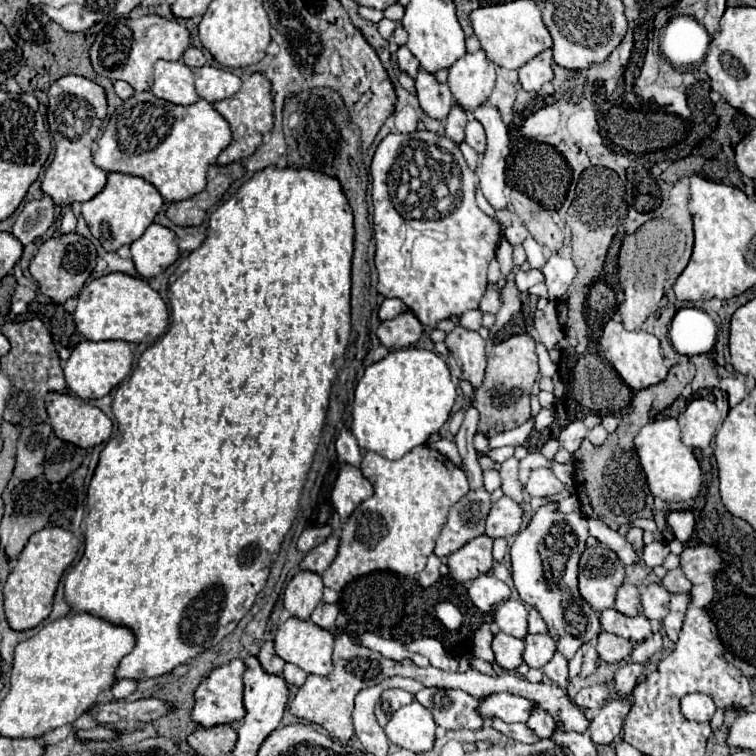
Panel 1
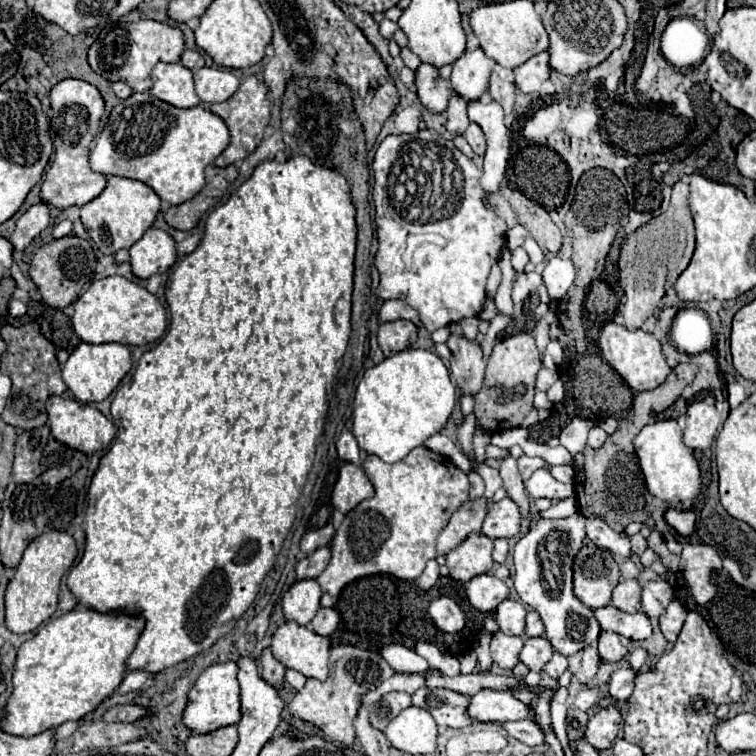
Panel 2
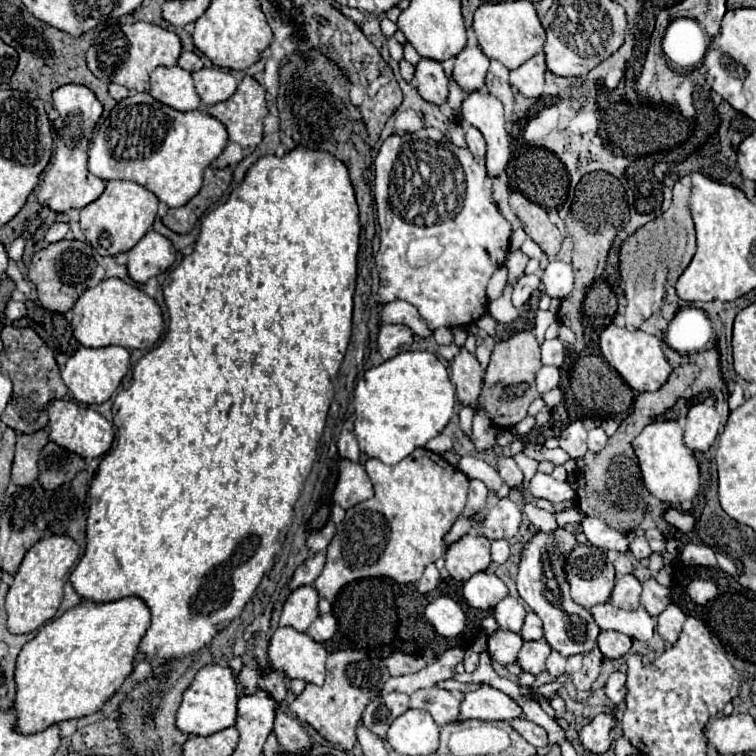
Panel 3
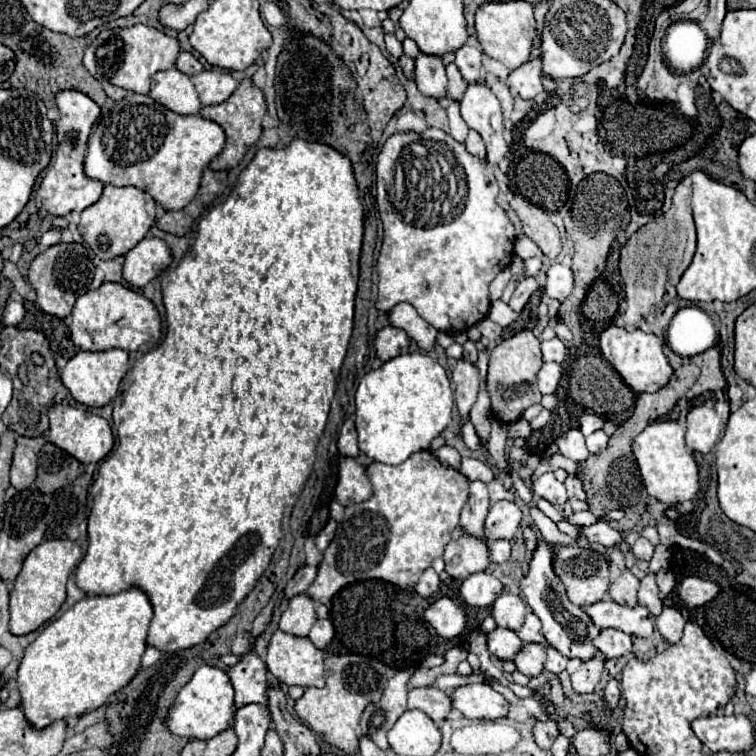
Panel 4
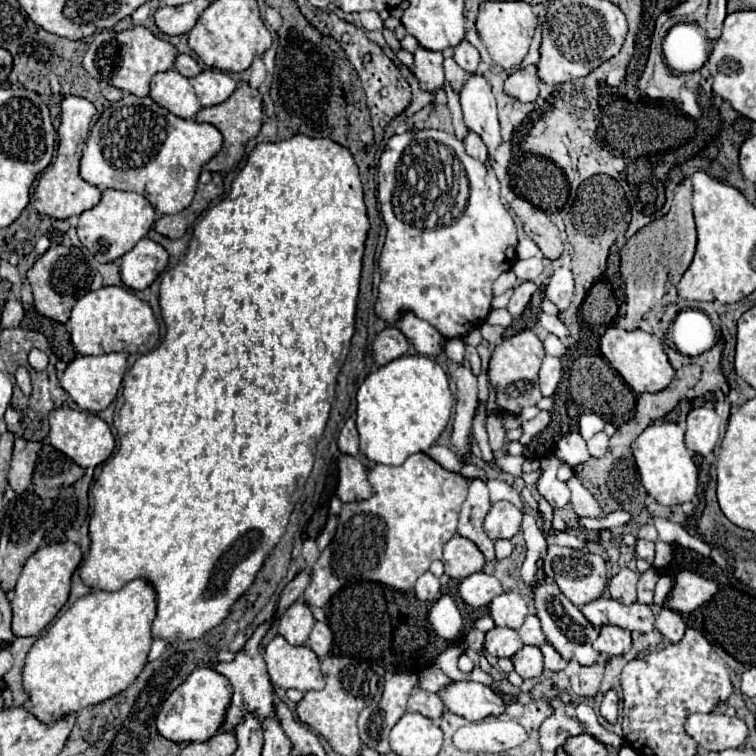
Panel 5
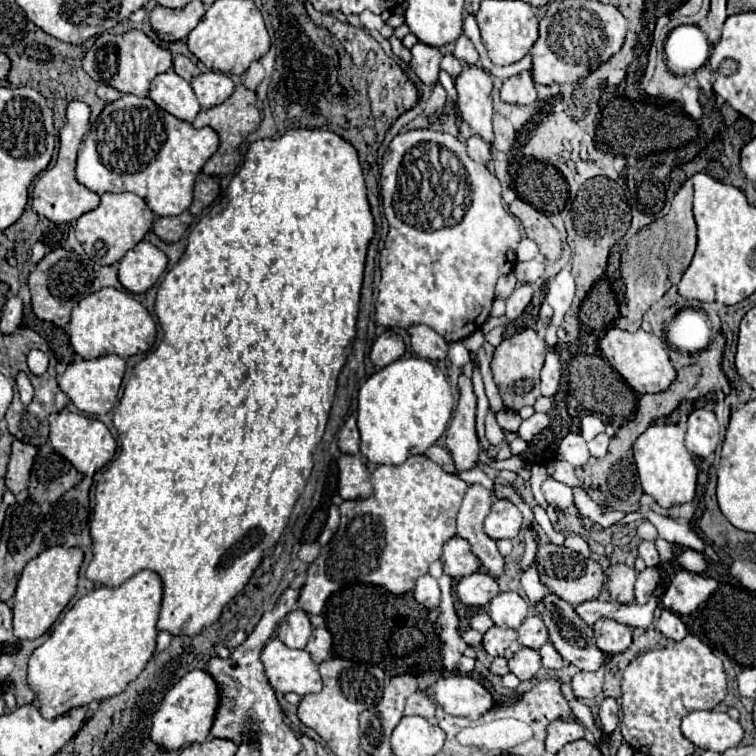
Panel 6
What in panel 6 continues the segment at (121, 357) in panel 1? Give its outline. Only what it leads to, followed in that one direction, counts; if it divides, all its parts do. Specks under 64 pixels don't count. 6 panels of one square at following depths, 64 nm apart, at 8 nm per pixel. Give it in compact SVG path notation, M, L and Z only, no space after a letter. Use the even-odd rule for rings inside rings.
M110 354L110 356L102 356L102 358L94 358L94 360L74 360L66 372L60 376L60 390L66 392L70 396L70 400L74 402L74 406L80 412L92 414L92 416L100 416L112 410L116 398L118 398L118 390L124 378L124 358Z

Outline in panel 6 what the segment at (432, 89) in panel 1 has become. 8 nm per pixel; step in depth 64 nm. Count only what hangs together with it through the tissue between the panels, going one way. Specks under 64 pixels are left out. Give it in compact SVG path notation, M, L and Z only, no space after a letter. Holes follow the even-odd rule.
M418 42L412 48L412 62L410 62L410 66L412 66L412 70L418 74L418 78L424 84L434 86L438 82L440 60L442 60L442 54L440 54L438 48L432 48L432 46L426 46L426 44Z

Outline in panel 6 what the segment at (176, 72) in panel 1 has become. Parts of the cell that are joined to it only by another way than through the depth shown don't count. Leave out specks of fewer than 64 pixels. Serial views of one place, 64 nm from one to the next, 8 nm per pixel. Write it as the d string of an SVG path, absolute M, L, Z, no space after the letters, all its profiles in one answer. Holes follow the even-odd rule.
M172 68L168 72L158 74L150 84L150 98L162 106L172 116L192 122L196 114L200 112L200 104L196 100L196 94L184 78L180 78Z

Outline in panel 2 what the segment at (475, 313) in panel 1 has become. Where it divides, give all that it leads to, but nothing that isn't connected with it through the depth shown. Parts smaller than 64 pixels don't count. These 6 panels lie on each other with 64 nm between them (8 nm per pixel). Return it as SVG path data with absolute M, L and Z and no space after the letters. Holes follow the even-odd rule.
M468 316L468 318L462 318L458 324L462 326L462 330L464 330L464 334L468 338L476 338L476 334L478 334L478 322L480 322L478 316Z

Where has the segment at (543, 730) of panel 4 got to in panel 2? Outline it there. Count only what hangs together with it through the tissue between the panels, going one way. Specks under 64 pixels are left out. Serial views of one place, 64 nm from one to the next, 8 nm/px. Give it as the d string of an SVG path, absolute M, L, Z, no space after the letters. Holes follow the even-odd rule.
M522 720L522 722L504 722L500 724L512 738L520 740L522 744L528 744L528 746L538 746L538 744L544 744L544 734L542 730L530 720Z

